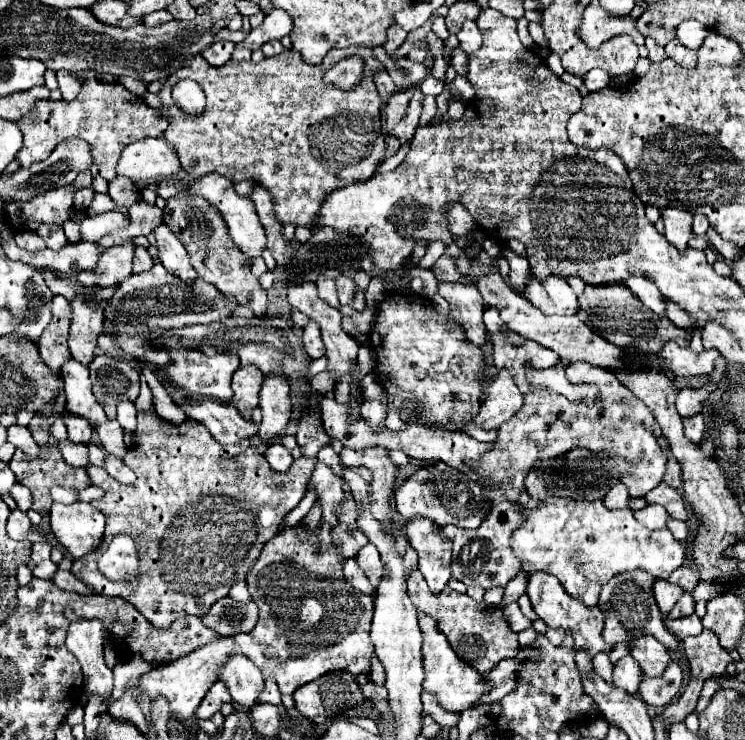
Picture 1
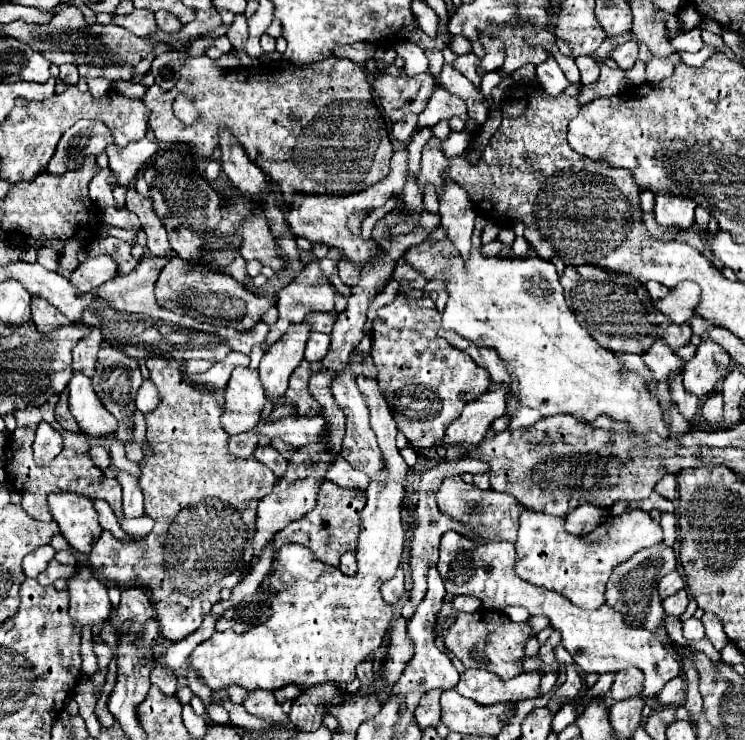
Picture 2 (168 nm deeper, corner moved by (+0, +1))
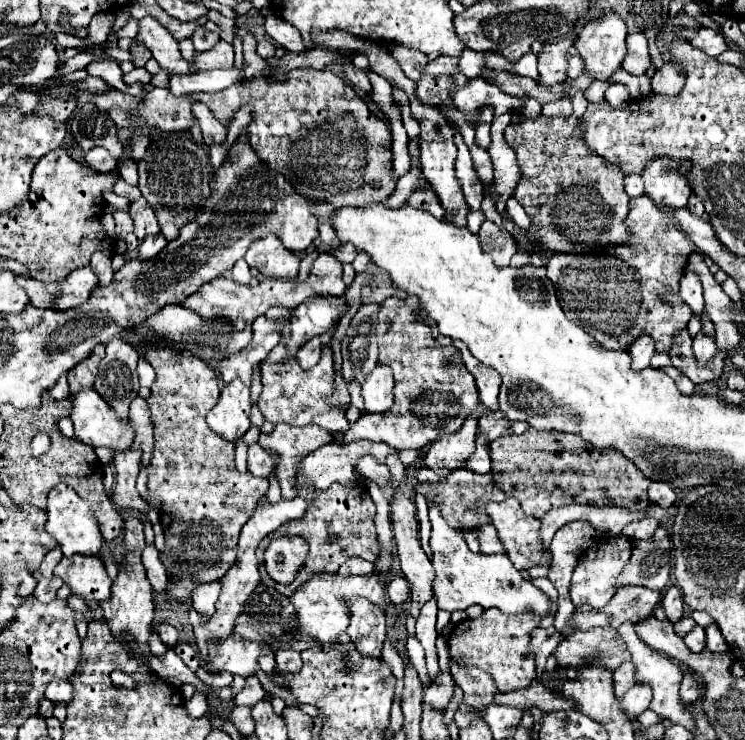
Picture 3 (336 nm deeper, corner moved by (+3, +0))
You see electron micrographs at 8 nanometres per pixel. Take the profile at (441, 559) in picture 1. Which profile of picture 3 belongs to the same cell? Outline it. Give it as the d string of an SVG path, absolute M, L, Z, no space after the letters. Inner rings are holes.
M429 601L423 605L421 615L417 619L415 631L417 631L417 639L423 645L425 653L427 653L427 669L431 679L437 677L439 673L439 665L437 665L437 651L435 651L435 639L437 639L437 631L435 631L435 619L437 619L437 601Z

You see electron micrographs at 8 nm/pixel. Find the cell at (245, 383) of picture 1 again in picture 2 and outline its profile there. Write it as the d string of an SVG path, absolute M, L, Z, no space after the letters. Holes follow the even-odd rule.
M236 368L230 376L224 398L226 398L226 408L222 416L224 430L230 436L248 432L248 428L252 428L252 424L260 420L260 412L266 404L266 396L258 380L258 370Z

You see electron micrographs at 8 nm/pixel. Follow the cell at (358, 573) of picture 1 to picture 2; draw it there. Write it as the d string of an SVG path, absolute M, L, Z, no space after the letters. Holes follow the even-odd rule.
M346 552L340 558L340 570L348 576L354 576L358 572L358 562L356 562L356 554L354 552Z

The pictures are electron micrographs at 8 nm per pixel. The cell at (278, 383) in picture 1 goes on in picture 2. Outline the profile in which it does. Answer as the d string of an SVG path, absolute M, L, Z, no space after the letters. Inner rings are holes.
M304 322L296 324L264 354L260 362L260 382L270 402L284 398L290 374L304 360L304 346L308 334L310 328Z

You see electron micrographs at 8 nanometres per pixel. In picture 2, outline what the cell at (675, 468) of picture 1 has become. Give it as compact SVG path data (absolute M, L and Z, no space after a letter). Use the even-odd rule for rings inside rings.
M666 472L658 482L656 482L656 488L654 488L660 496L668 498L668 500L674 500L676 494L678 494L678 482L676 482L676 474L670 474Z

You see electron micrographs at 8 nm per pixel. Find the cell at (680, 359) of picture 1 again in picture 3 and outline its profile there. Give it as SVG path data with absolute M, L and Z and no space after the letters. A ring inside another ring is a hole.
M639 337L633 341L633 345L629 345L629 355L633 359L633 369L641 371L645 367L649 367L651 357L655 355L655 347L653 347L653 339L651 337Z

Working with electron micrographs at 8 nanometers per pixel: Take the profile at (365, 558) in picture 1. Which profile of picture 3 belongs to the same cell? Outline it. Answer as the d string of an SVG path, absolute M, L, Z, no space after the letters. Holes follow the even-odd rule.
M395 577L387 583L387 593L393 603L405 603L409 597L409 583L403 577Z

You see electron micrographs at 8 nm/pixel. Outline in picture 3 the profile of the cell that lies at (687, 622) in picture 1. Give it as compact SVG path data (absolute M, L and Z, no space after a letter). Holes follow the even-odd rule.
M697 625L691 633L687 633L687 637L685 637L685 645L687 645L693 653L703 651L703 649L705 649L705 629Z

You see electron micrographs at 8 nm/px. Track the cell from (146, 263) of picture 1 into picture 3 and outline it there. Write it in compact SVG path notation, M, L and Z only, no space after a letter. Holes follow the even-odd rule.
M95 253L93 257L91 257L91 263L89 263L91 267L93 267L93 271L97 273L97 277L99 277L99 285L107 285L109 281L111 281L111 277L113 277L113 269L111 269L111 259L107 257L107 255L103 255L103 253Z

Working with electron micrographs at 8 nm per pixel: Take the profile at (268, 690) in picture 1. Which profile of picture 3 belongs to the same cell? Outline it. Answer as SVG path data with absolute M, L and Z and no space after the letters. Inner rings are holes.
M277 651L277 667L281 669L281 675L296 673L303 665L301 655L297 651Z

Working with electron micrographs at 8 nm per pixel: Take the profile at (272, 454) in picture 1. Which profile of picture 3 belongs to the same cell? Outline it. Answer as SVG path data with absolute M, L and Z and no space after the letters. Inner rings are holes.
M259 443L249 445L247 453L249 453L249 473L253 473L257 477L269 477L273 471L271 455Z

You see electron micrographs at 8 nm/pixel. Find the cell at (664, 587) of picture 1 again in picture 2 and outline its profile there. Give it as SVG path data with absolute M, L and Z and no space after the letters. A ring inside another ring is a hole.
M680 590L680 592L664 598L664 600L662 600L662 606L664 606L666 614L680 616L680 614L686 610L686 606L688 606L688 592L686 592L686 590Z

